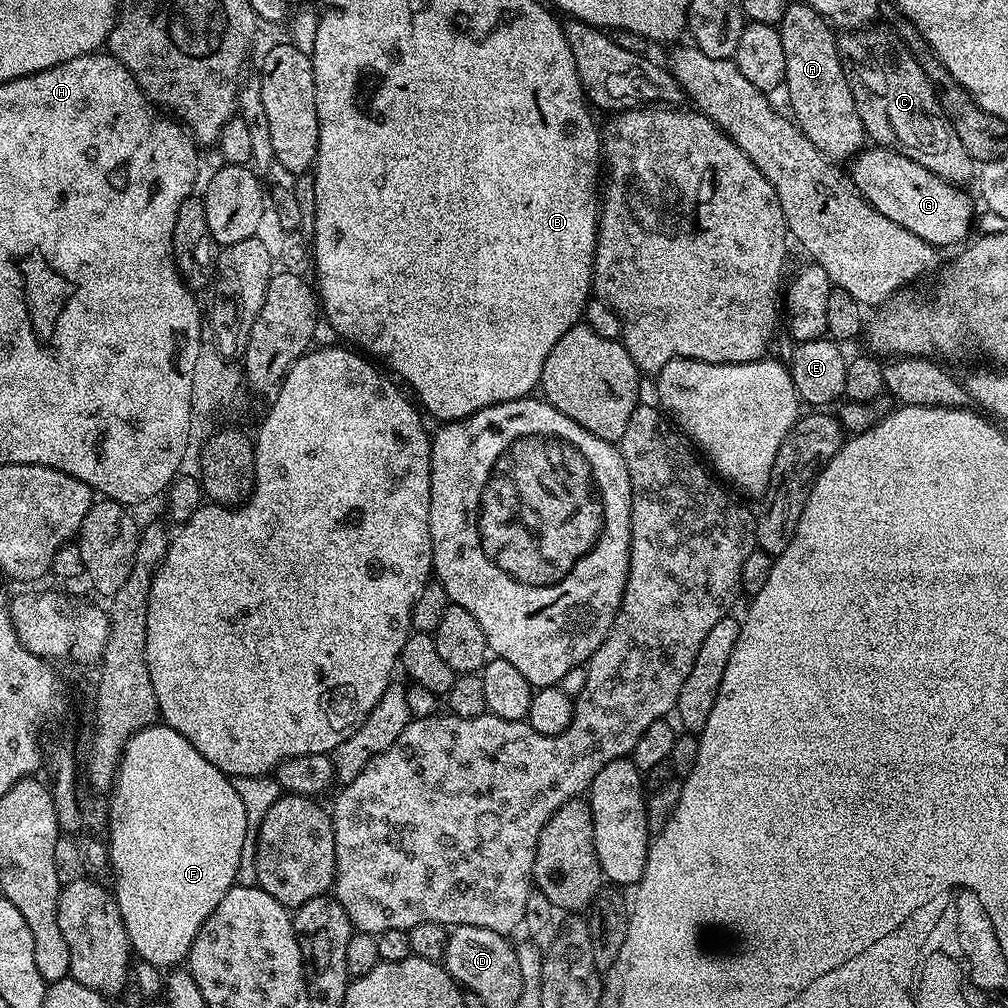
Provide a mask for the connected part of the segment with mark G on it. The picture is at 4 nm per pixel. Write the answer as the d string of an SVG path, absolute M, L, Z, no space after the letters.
M884 146L865 147L851 161L850 167L852 187L868 201L870 207L878 210L878 214L890 218L890 222L898 222L898 226L910 230L910 234L918 234L918 238L940 250L947 244L963 245L969 239L972 200L964 193L963 187L949 184L909 156Z

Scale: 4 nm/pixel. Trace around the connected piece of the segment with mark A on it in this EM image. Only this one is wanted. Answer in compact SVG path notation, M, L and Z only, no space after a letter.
M792 2L778 27L782 50L786 50L784 84L788 88L788 104L792 107L795 124L829 161L851 161L865 147L866 133L840 60L836 45L838 36L833 25L807 2Z

